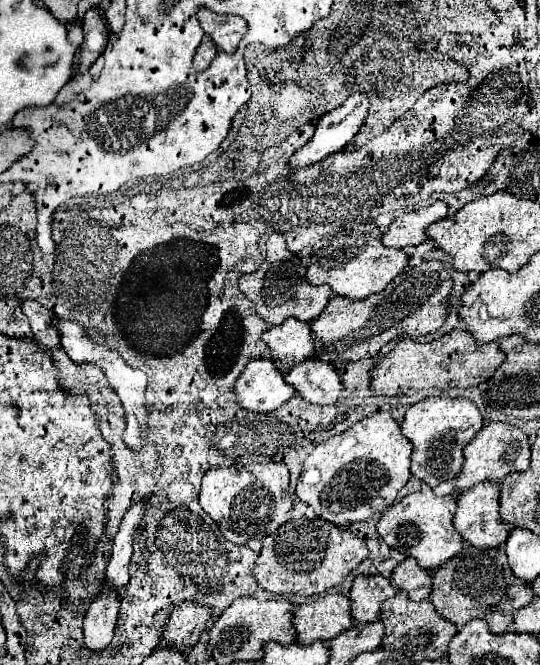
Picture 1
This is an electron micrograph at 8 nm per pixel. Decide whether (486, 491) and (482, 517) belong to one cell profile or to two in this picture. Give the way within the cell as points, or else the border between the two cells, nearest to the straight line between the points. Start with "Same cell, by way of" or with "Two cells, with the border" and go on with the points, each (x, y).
Same cell, by way of (491, 508)

